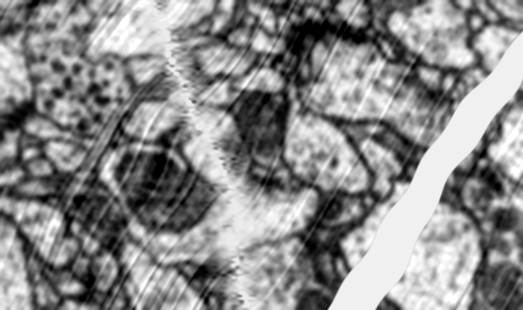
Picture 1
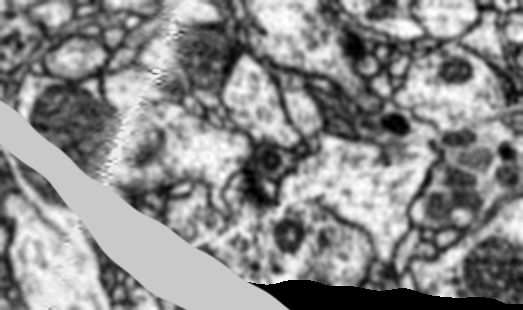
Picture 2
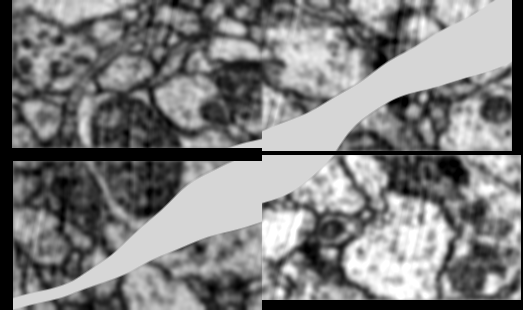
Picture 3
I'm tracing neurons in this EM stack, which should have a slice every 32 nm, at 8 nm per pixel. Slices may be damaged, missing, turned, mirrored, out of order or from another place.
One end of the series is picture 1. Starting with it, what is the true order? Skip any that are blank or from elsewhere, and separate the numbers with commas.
1, 3, 2

